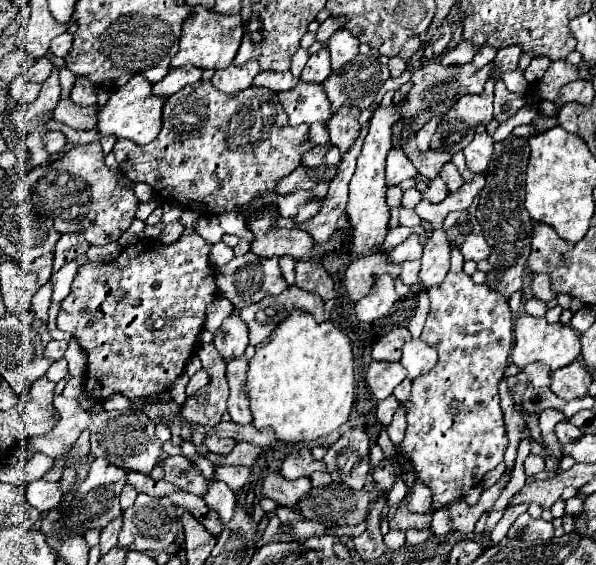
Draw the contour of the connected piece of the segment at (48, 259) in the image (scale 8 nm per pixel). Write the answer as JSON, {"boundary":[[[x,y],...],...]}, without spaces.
{"boundary":[[[44,254],[44,256],[36,258],[32,262],[32,268],[38,274],[40,284],[46,284],[50,280],[50,276],[52,276],[52,254]]]}

